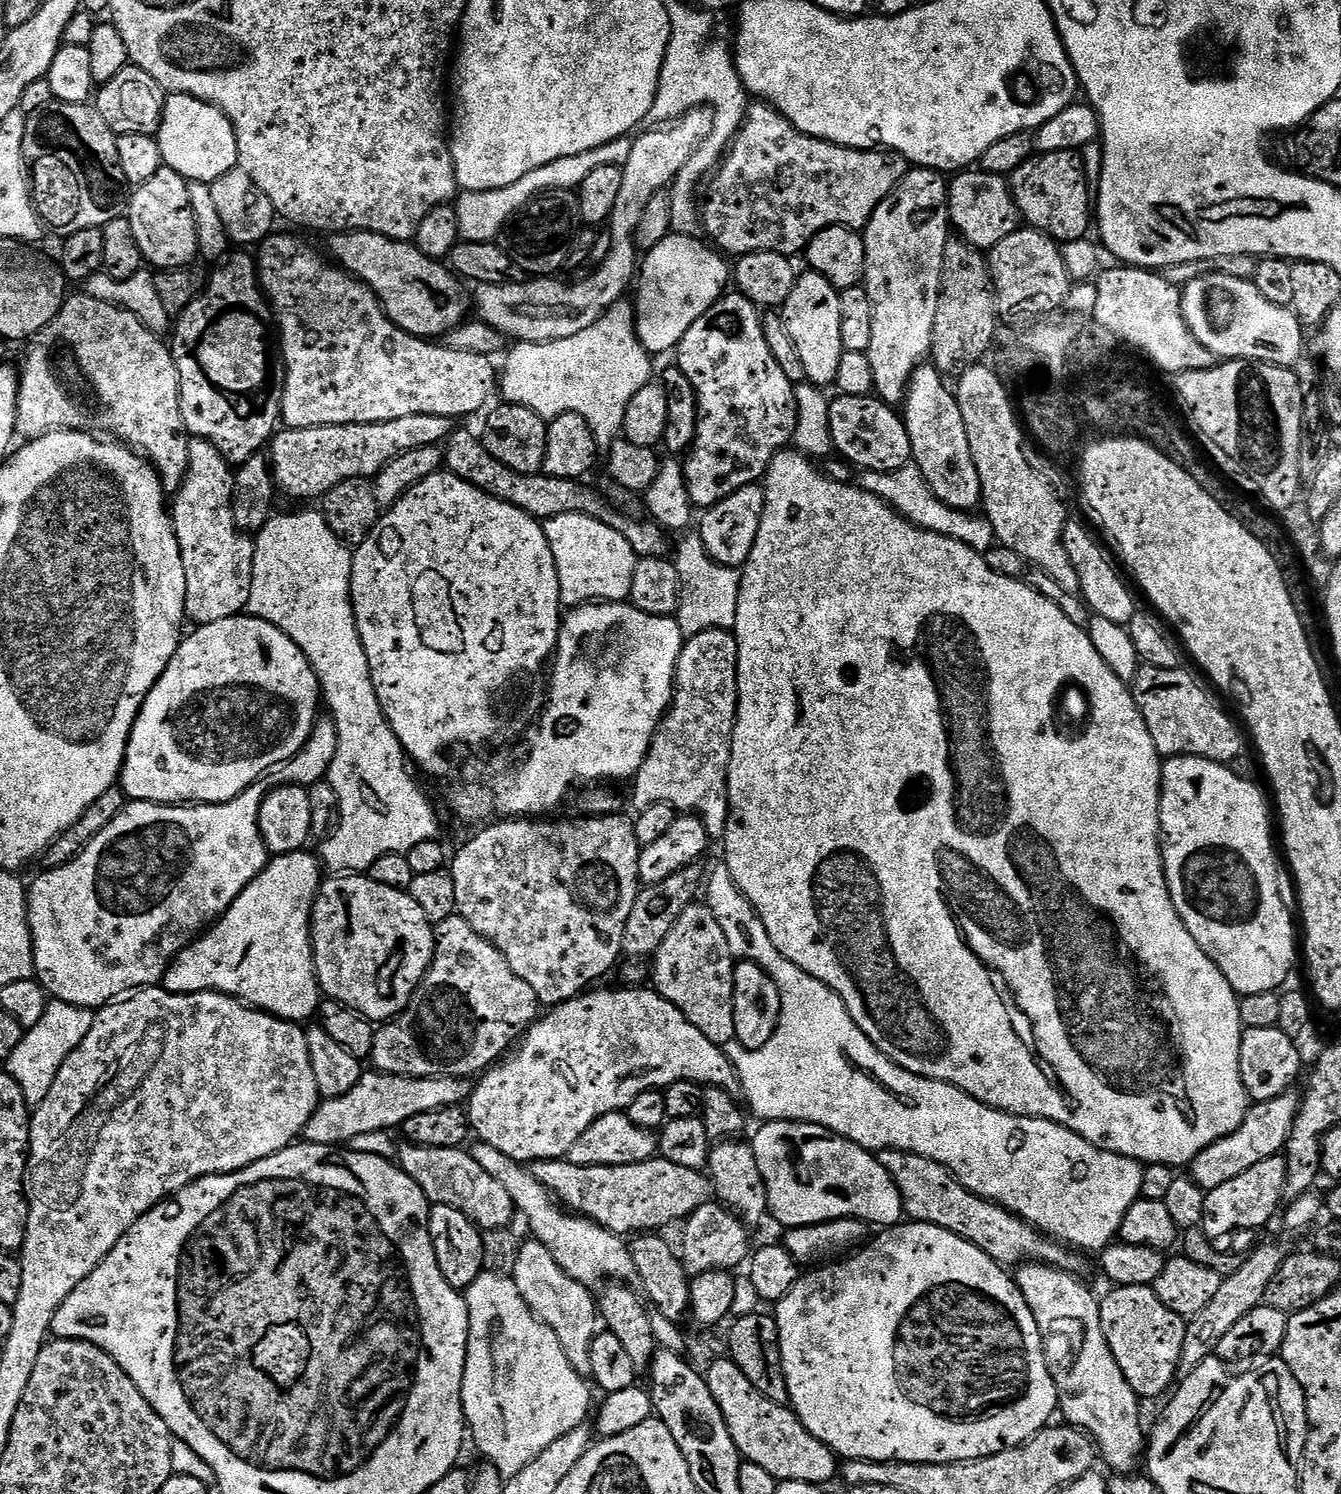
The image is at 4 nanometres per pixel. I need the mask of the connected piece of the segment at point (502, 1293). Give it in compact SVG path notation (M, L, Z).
M485 1270L469 1288L463 1289L462 1295L468 1307L468 1349L466 1350L466 1366L462 1382L462 1403L464 1403L466 1428L470 1433L471 1443L472 1440L476 1443L477 1450L484 1455L483 1459L495 1466L507 1478L518 1474L518 1470L522 1470L522 1466L526 1466L526 1462L538 1458L538 1454L542 1454L542 1450L546 1450L546 1446L550 1446L550 1442L558 1442L558 1438L562 1438L562 1434L574 1430L579 1424L585 1423L589 1419L590 1409L593 1407L593 1389L581 1373L572 1369L570 1362L566 1359L566 1354L562 1354L562 1346L558 1346L558 1338L554 1338L554 1330L550 1330L550 1326L543 1324L532 1313L530 1306L526 1306L522 1294L518 1294L518 1286L513 1282L511 1275Z

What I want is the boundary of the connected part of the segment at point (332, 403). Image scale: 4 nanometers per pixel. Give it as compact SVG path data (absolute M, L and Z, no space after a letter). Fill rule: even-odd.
M273 234L258 248L260 287L275 312L278 347L284 362L280 415L289 429L394 422L394 418L407 418L409 414L472 416L492 392L494 396L498 368L492 365L492 356L452 349L444 342L410 335L386 315L380 299L367 284L325 260L296 236Z

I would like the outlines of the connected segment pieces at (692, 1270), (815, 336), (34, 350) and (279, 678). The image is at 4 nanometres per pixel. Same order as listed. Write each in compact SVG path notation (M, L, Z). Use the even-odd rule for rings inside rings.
M709 1202L698 1206L683 1221L684 1241L678 1244L678 1255L684 1261L684 1269L689 1277L701 1275L706 1271L736 1270L749 1259L748 1248L749 1225L745 1224L731 1208L719 1202Z
M811 270L797 275L794 290L782 306L784 321L798 346L802 357L802 366L806 366L807 383L817 386L835 385L838 374L838 362L842 362L845 352L842 346L842 314L840 313L840 292L822 274Z
M87 294L69 295L56 317L27 341L24 368L19 369L17 433L25 441L65 430L107 434L139 452L156 469L165 493L175 494L188 469L190 437L182 418L178 366L174 366L171 347L160 340L133 312L118 304Z
M241 614L222 618L222 622L210 622L201 624L195 630L183 637L180 641L180 647L176 649L174 658L166 666L166 670L158 678L158 682L150 690L150 694L144 700L144 705L140 707L138 718L132 727L132 733L126 746L124 755L124 764L120 768L119 787L123 788L125 797L129 801L145 800L151 804L170 804L173 806L191 806L193 804L225 804L238 794L246 791L258 777L265 772L271 772L276 764L284 764L290 758L302 750L306 744L312 727L315 726L318 719L316 711L322 708L322 697L320 695L320 683L302 650L294 646L278 626L270 622L261 620L258 616L249 616Z

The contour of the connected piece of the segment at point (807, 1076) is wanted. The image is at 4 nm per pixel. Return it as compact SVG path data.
M723 862L717 863L717 868L707 873L706 896L707 892L708 909L714 918L718 918L718 926L722 926L722 934L726 934L733 957L737 961L749 960L762 966L762 970L774 978L774 986L778 986L780 1017L770 1042L758 1050L746 1050L735 1042L726 1048L728 1060L736 1068L736 1077L740 1080L740 1092L748 1099L747 1107L750 1112L752 1107L760 1122L787 1120L821 1124L823 1128L837 1132L876 1154L895 1150L930 1158L947 1168L958 1183L966 1186L966 1190L984 1200L993 1200L1040 1229L1045 1236L1085 1253L1099 1254L1117 1239L1126 1210L1130 1210L1135 1200L1141 1199L1144 1170L1139 1160L1102 1150L1053 1120L999 1112L953 1084L931 1080L898 1066L889 1056L882 1054L866 1034L862 1034L833 988L827 988L818 982L818 978L810 978L810 974L802 972L778 954L778 946L770 942L766 926L762 926L762 918L758 918L754 906L750 906L746 894L738 890Z

